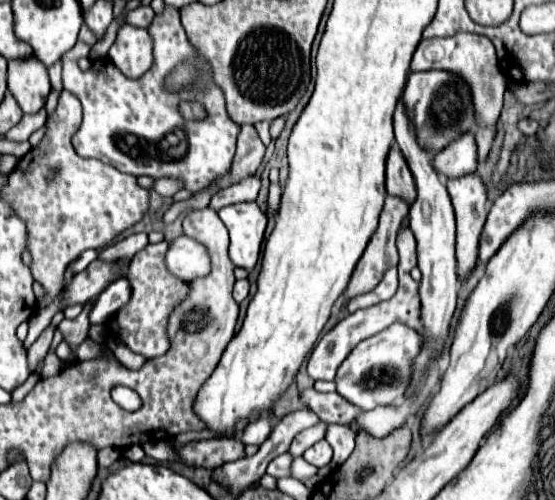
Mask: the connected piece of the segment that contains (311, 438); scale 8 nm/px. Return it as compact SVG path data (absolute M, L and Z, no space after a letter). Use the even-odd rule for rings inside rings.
M318 423L318 427L314 427L314 429L304 429L302 433L298 433L298 435L294 437L294 441L292 441L288 453L290 453L292 457L302 457L302 453L304 453L308 447L312 447L314 443L318 443L320 439L324 439L324 435L326 435L326 423Z

